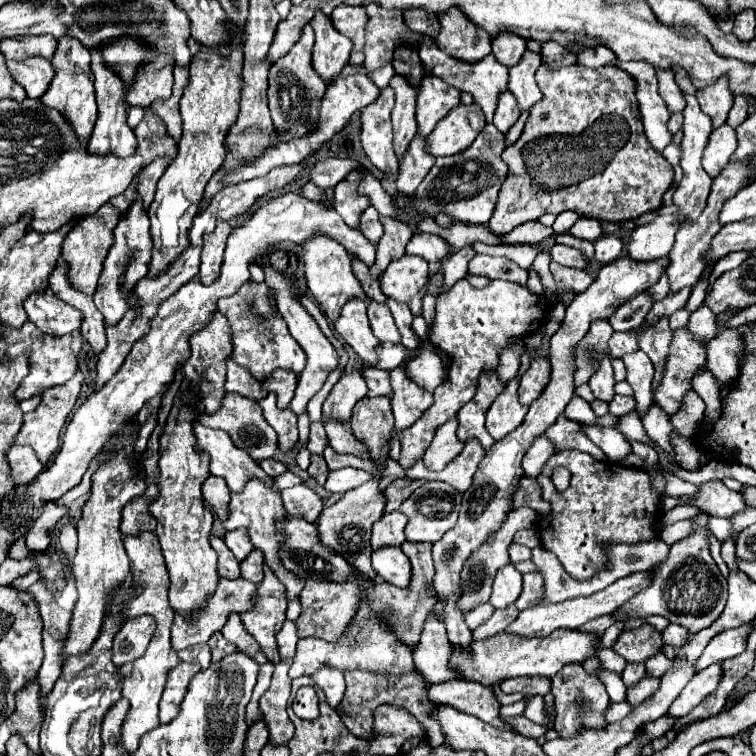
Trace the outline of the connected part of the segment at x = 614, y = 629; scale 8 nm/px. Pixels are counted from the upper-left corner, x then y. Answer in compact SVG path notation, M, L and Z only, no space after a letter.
M614 622L606 632L604 632L604 636L602 636L602 642L604 642L604 646L612 646L612 642L616 640L616 636L620 634L624 630L624 622Z

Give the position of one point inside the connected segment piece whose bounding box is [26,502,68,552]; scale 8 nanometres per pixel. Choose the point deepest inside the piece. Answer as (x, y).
(38, 538)

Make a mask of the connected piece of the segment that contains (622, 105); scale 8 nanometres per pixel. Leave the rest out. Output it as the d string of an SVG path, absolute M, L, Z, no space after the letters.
M542 62L536 72L536 82L544 98L534 104L534 108L530 108L522 136L502 152L502 160L508 166L508 176L498 192L494 216L488 222L488 226L494 228L494 234L504 236L512 228L528 220L538 220L544 212L550 210L554 210L554 214L572 210L598 222L626 222L636 220L646 212L658 210L662 206L664 192L672 184L674 170L666 158L650 146L642 130L634 94L634 78L614 64L586 68L576 62L570 66L548 68L548 64Z

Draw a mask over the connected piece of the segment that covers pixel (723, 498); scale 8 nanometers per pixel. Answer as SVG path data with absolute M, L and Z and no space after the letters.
M720 480L702 484L698 494L692 498L692 506L698 506L718 518L732 518L748 508L744 496L739 492L732 492Z

